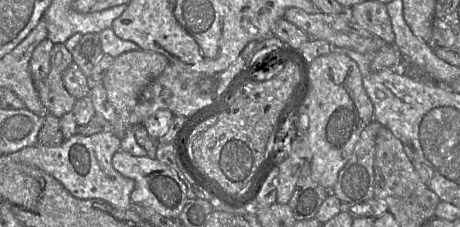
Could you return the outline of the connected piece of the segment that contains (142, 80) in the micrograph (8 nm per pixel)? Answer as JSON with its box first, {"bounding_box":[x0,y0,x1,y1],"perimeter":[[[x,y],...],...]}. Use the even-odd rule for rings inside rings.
{"bounding_box":[102,49,169,129],"perimeter":[[[140,49],[119,55],[108,68],[102,84],[109,102],[130,129],[133,128],[133,125],[130,125],[130,114],[138,102],[142,89],[157,78],[168,64],[169,60],[164,55]]]}

